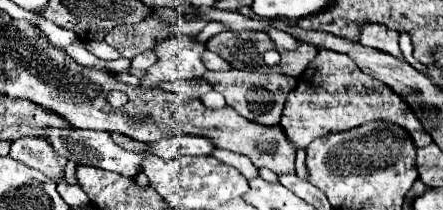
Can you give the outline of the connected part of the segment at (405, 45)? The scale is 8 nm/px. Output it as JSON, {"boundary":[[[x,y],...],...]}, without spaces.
{"boundary":[[[408,33],[400,34],[399,44],[402,53],[405,55],[406,61],[415,69],[419,69],[419,71],[423,71],[423,73],[427,73],[427,69],[425,69],[425,65],[421,65],[419,61],[415,61],[413,57],[413,46],[411,43],[410,35]]]}

